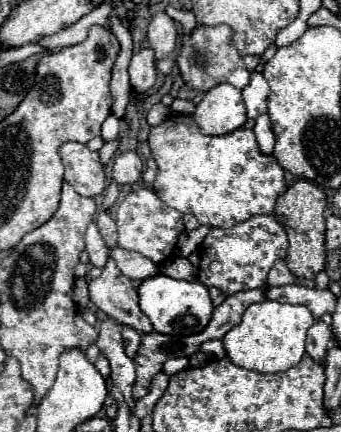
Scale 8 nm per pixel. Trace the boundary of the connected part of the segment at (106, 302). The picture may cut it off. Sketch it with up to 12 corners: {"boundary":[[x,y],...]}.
{"boundary":[[111,257],[89,281],[101,311],[139,333],[153,331],[137,289]]}

